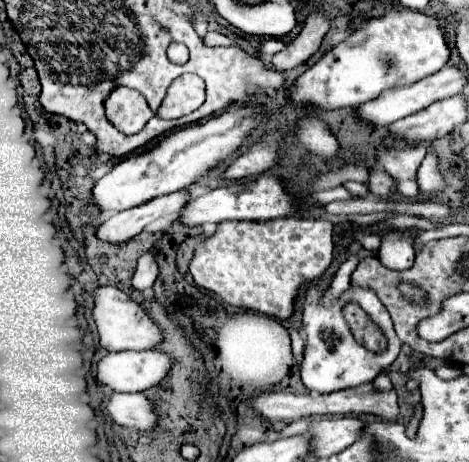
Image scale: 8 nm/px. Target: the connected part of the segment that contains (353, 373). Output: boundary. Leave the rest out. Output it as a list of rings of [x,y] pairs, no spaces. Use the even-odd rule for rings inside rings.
[[[313,286],[307,290],[305,294],[305,312],[303,312],[303,328],[307,334],[307,344],[305,344],[305,354],[301,360],[301,380],[309,390],[315,390],[319,394],[333,394],[335,390],[347,390],[347,388],[355,388],[359,384],[367,384],[371,382],[383,368],[387,368],[389,364],[393,364],[393,360],[397,358],[399,350],[401,350],[401,342],[395,336],[393,330],[393,322],[391,316],[387,312],[387,308],[379,302],[379,298],[371,292],[371,290],[363,290],[363,288],[349,288],[347,292],[343,292],[343,296],[339,298],[339,302],[333,308],[323,308],[321,306],[321,296],[323,296],[323,288],[321,286]],[[355,300],[359,302],[359,306],[365,310],[365,314],[373,321],[377,328],[381,328],[383,336],[387,338],[387,346],[383,352],[371,352],[365,350],[363,346],[359,346],[343,316],[341,316],[341,308],[349,302]]]

